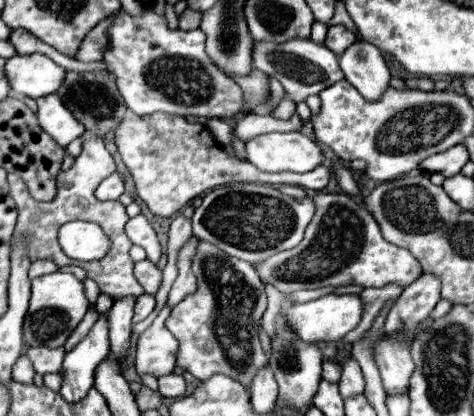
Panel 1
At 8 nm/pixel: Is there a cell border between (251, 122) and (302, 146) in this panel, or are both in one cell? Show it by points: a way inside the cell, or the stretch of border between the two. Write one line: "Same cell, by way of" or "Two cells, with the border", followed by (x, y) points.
Two cells, with the border (244, 141), (250, 140), (252, 137), (261, 134), (276, 131), (282, 132), (288, 129)

